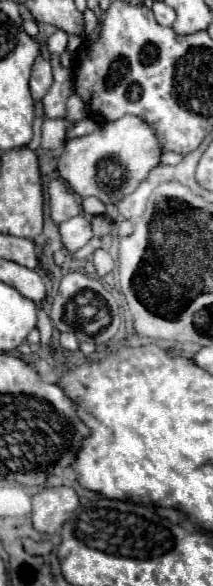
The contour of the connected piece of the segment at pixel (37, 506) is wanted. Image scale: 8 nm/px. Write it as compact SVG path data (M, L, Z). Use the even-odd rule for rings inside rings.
M68 486L44 488L32 496L32 522L38 532L54 534L78 508L78 494Z

